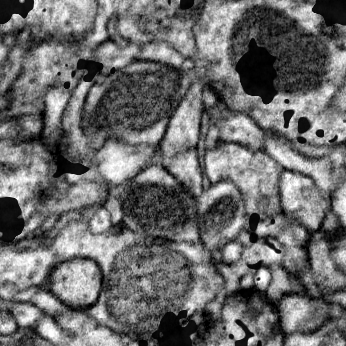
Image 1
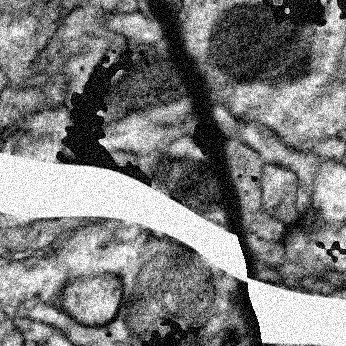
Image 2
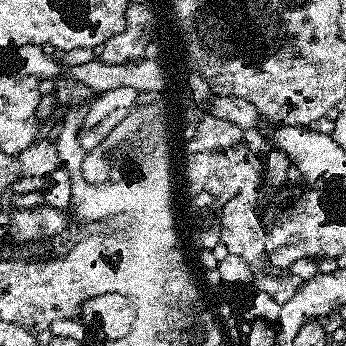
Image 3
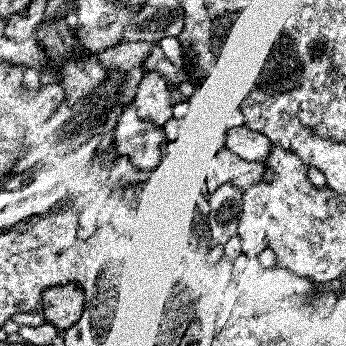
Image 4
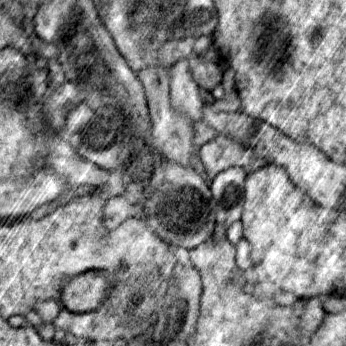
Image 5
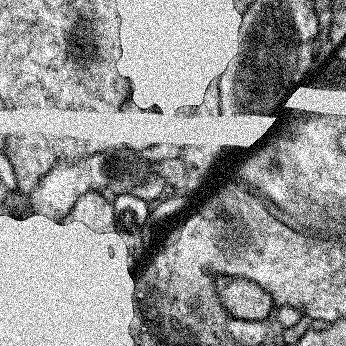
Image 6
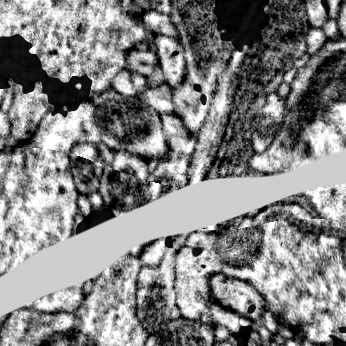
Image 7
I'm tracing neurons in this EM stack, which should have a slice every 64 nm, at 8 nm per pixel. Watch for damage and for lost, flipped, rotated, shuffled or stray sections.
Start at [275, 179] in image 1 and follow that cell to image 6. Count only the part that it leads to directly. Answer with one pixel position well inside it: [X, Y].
[149, 191]

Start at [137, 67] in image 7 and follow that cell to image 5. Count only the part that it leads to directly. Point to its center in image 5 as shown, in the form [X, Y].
[207, 75]

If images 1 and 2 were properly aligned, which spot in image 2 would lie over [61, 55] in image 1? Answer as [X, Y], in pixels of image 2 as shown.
[90, 25]

